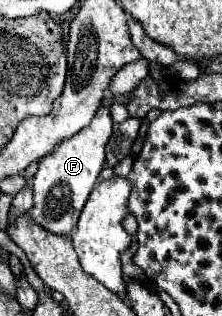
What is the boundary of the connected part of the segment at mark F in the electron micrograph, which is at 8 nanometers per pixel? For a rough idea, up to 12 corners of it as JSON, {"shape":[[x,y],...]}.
{"shape":[[109,108],[39,160],[29,218],[71,236],[105,164]]}

